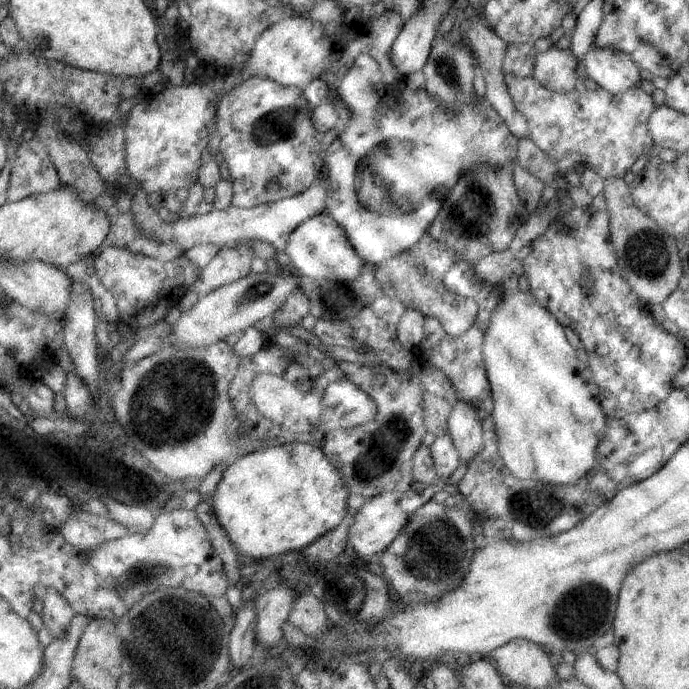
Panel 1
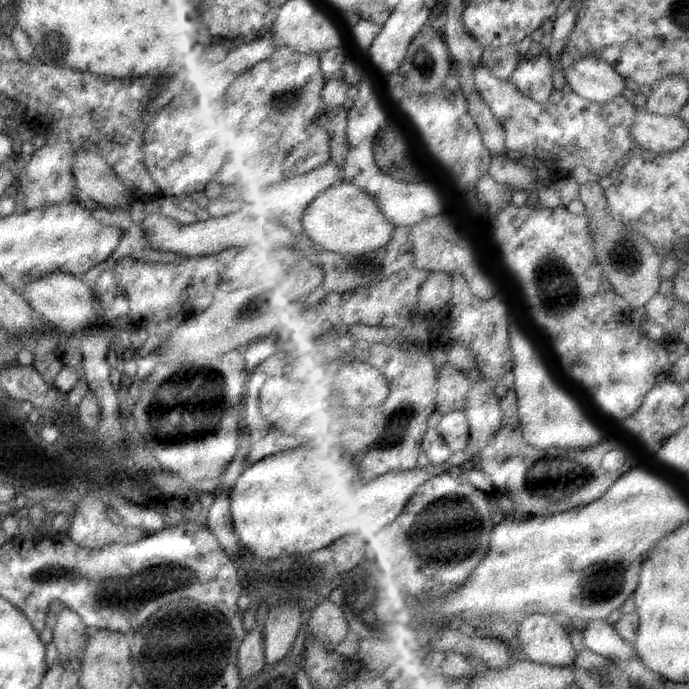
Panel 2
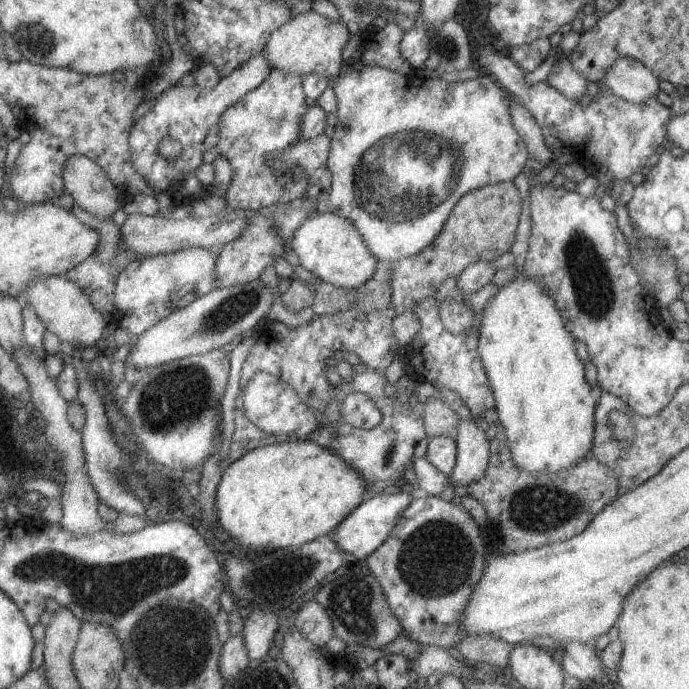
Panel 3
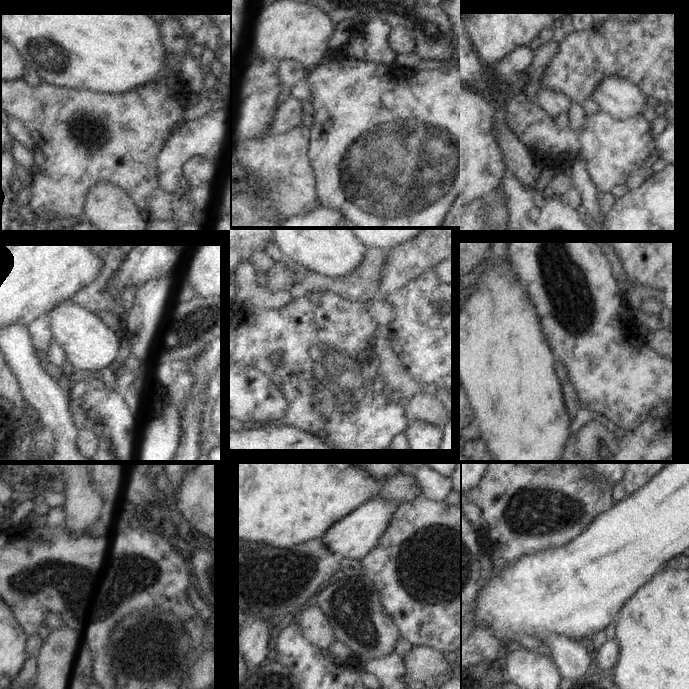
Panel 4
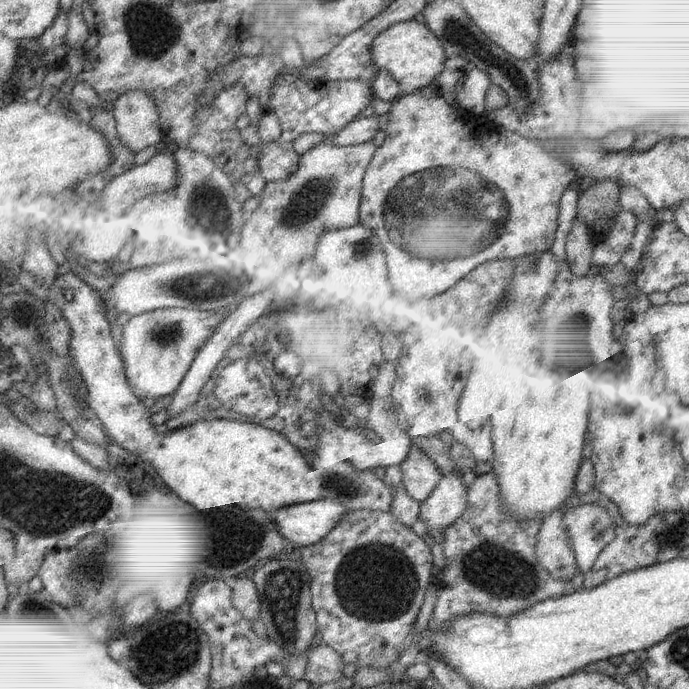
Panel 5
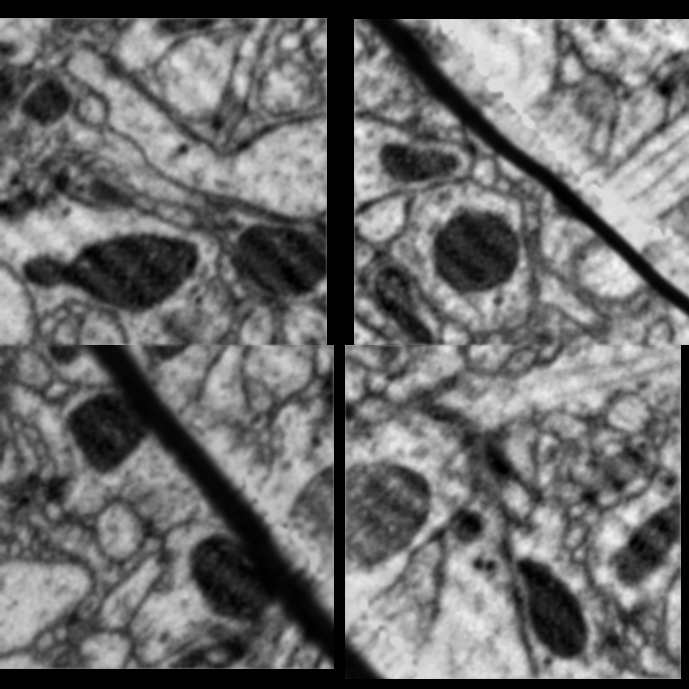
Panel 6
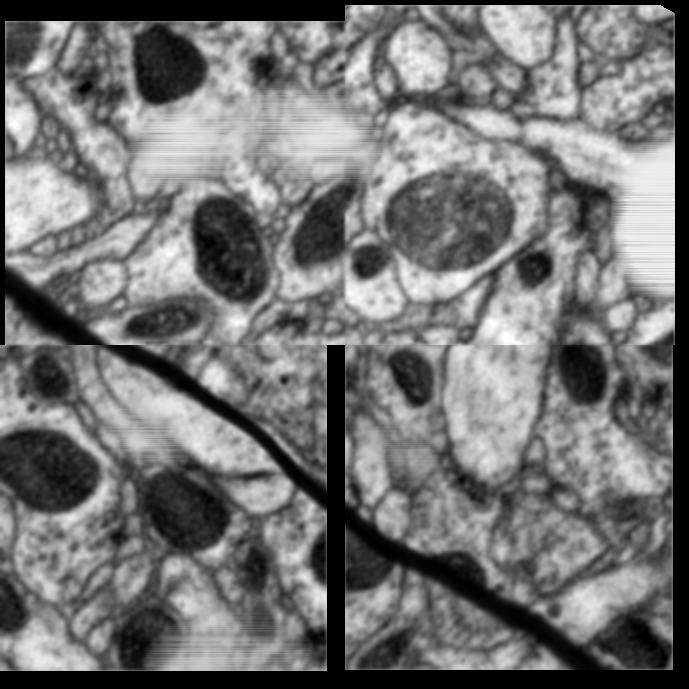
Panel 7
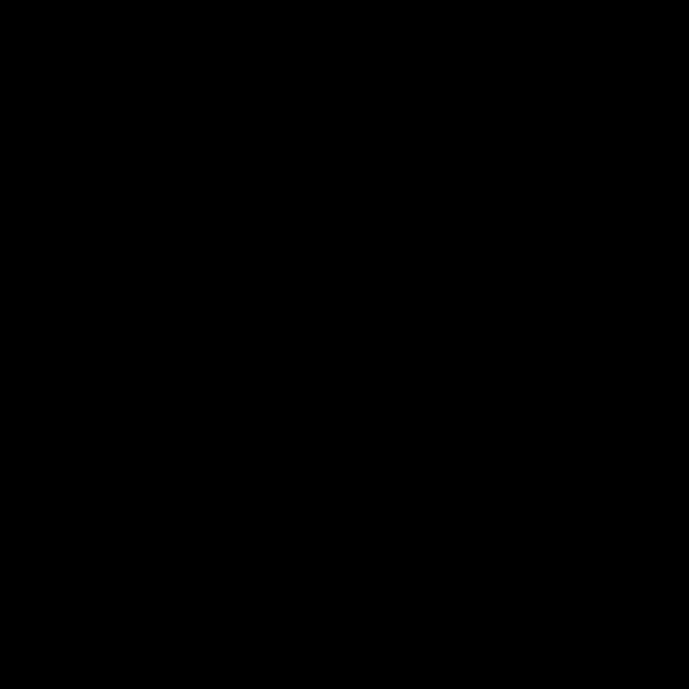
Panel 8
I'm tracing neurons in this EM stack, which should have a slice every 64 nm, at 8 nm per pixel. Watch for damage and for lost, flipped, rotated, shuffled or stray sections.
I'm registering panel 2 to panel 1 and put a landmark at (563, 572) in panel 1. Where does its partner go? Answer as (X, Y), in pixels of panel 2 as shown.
(580, 543)

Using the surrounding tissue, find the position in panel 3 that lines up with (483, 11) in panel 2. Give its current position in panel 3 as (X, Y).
(506, 9)

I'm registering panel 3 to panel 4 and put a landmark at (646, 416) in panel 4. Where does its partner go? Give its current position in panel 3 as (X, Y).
(669, 404)

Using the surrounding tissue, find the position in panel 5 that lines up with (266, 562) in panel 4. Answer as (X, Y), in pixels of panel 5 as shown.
(220, 517)

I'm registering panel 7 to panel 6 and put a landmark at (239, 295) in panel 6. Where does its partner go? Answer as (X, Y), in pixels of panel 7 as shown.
(134, 529)

